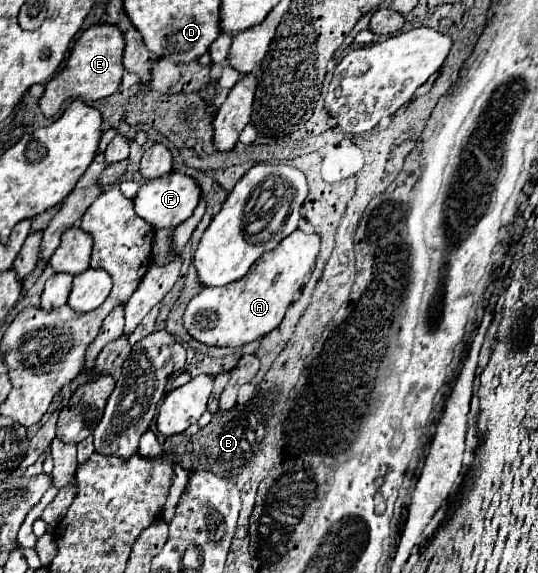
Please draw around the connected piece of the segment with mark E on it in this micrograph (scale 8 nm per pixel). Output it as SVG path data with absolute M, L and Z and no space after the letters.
M96 24L82 32L82 36L76 40L70 58L66 60L64 68L54 74L54 78L46 84L46 92L40 98L40 110L44 116L54 116L60 112L62 104L68 100L102 100L112 96L122 80L122 52L124 52L124 36L118 26L110 24Z

